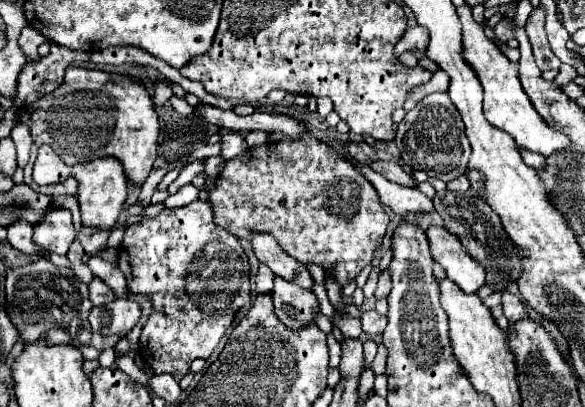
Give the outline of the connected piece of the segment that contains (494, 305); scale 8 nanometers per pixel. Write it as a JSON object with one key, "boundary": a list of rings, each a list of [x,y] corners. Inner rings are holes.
{"boundary":[[[495,292],[495,294],[487,296],[487,298],[483,300],[483,304],[491,310],[491,314],[493,314],[497,326],[499,326],[501,330],[505,330],[505,328],[509,326],[509,320],[505,318],[505,314],[503,314],[503,310],[501,310],[501,292]]]}

